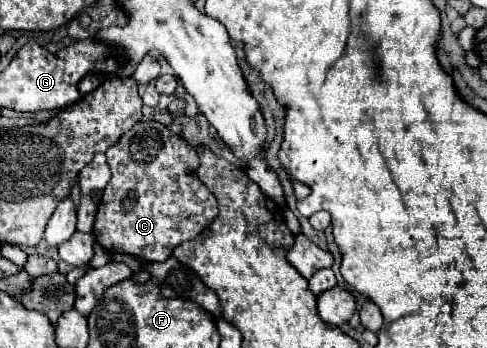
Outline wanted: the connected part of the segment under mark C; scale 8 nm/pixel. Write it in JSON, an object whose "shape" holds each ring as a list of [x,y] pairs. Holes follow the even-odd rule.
{"shape":[[[160,122],[134,124],[110,150],[106,150],[106,158],[108,166],[112,168],[112,178],[100,198],[92,232],[96,242],[102,244],[104,250],[112,254],[140,256],[146,262],[164,262],[172,256],[172,250],[180,242],[194,240],[218,216],[218,202],[214,194],[210,194],[210,190],[200,182],[196,174],[200,166],[196,150],[182,136],[174,134],[172,130],[168,132],[168,126]],[[182,146],[186,152],[184,158],[180,158]]]}

